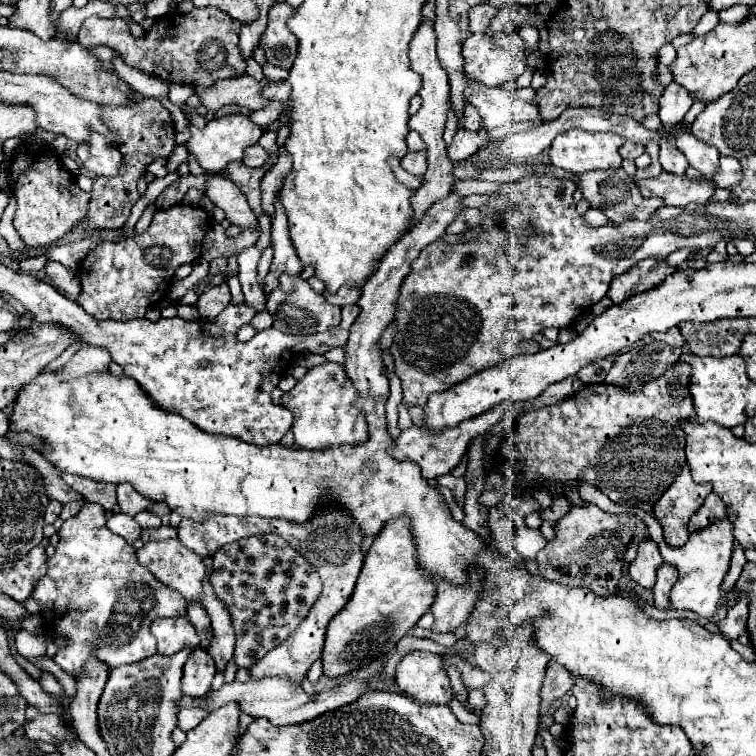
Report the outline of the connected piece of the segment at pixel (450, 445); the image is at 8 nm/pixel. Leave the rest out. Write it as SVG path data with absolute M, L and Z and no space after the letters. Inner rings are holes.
M500 403L500 407L492 407L492 411L486 411L484 415L476 415L476 419L466 419L464 423L458 423L456 427L450 427L448 431L440 431L440 435L424 435L424 431L420 431L420 427L410 427L410 429L402 431L400 437L396 439L396 447L392 449L392 457L410 459L410 461L418 463L420 469L422 469L424 479L446 475L460 463L460 459L468 451L470 441L488 433L500 421L500 417L506 413L506 409L510 405L512 403Z

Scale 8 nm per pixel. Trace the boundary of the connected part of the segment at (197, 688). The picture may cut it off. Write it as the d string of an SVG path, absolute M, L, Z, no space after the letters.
M200 647L192 649L188 655L188 661L184 665L182 675L182 693L190 697L202 697L208 693L210 683L216 675L214 659Z

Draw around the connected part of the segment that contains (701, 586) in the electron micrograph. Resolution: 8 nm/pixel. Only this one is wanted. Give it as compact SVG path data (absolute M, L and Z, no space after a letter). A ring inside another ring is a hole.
M581 483L578 487L580 497L586 502L592 502L597 505L602 511L620 514L630 513L640 517L649 529L650 537L653 541L657 542L660 555L664 557L666 563L674 563L678 567L678 581L674 583L672 591L670 591L670 605L672 609L678 611L694 611L700 617L712 617L716 615L718 609L718 599L720 599L720 585L730 569L730 557L732 557L732 547L734 547L734 539L732 539L732 525L722 519L712 523L710 527L696 531L690 535L688 543L680 549L672 549L664 542L663 530L661 525L646 512L639 508L632 508L619 503L614 503L599 489L596 489L589 483Z

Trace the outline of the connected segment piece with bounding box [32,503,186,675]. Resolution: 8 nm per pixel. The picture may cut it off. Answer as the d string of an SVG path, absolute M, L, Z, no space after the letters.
M86 503L78 515L62 523L58 535L60 541L56 545L56 553L48 559L48 573L40 579L40 583L32 593L32 597L40 601L42 613L46 615L48 623L54 625L58 635L68 639L66 649L59 649L55 654L53 658L55 663L62 671L78 675L88 655L98 657L110 669L156 655L156 649L138 649L138 647L156 647L156 639L148 635L148 623L152 623L158 617L184 615L186 609L184 599L180 599L176 591L168 591L164 583L160 583L146 567L136 563L136 551L132 545L128 555L128 543L120 539L116 533L108 531L106 511L100 505Z

